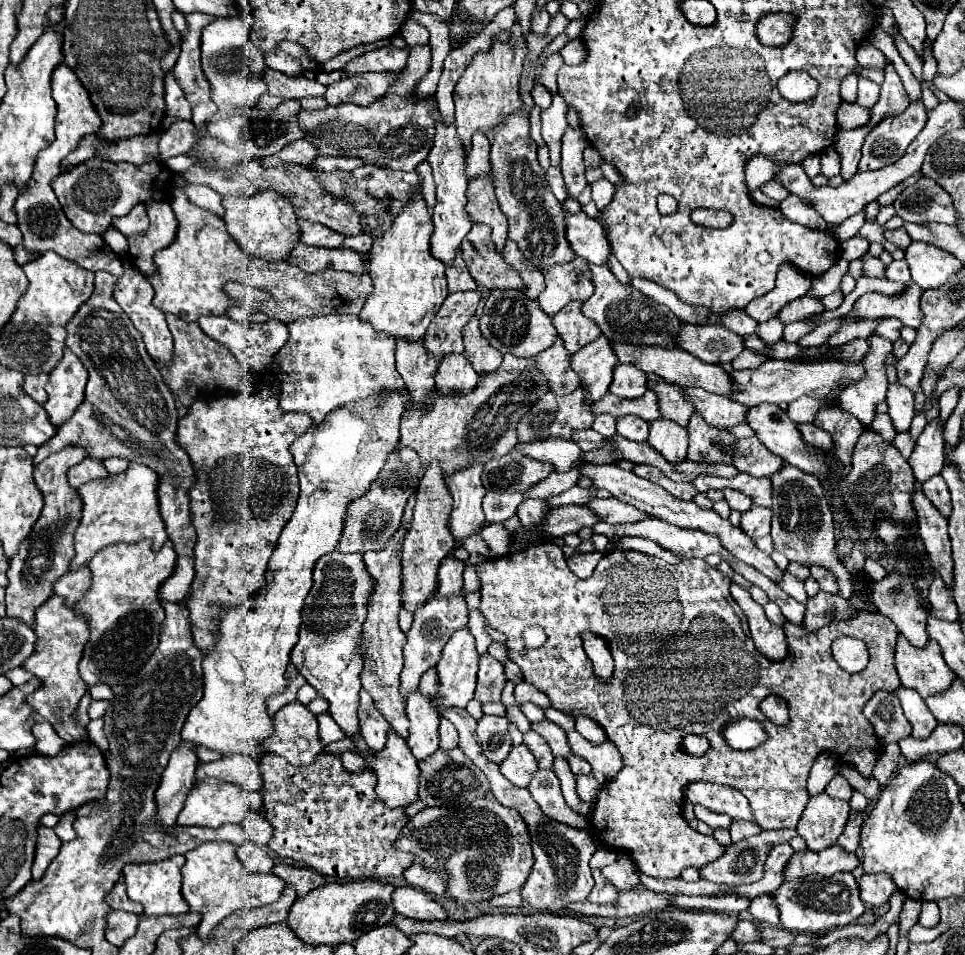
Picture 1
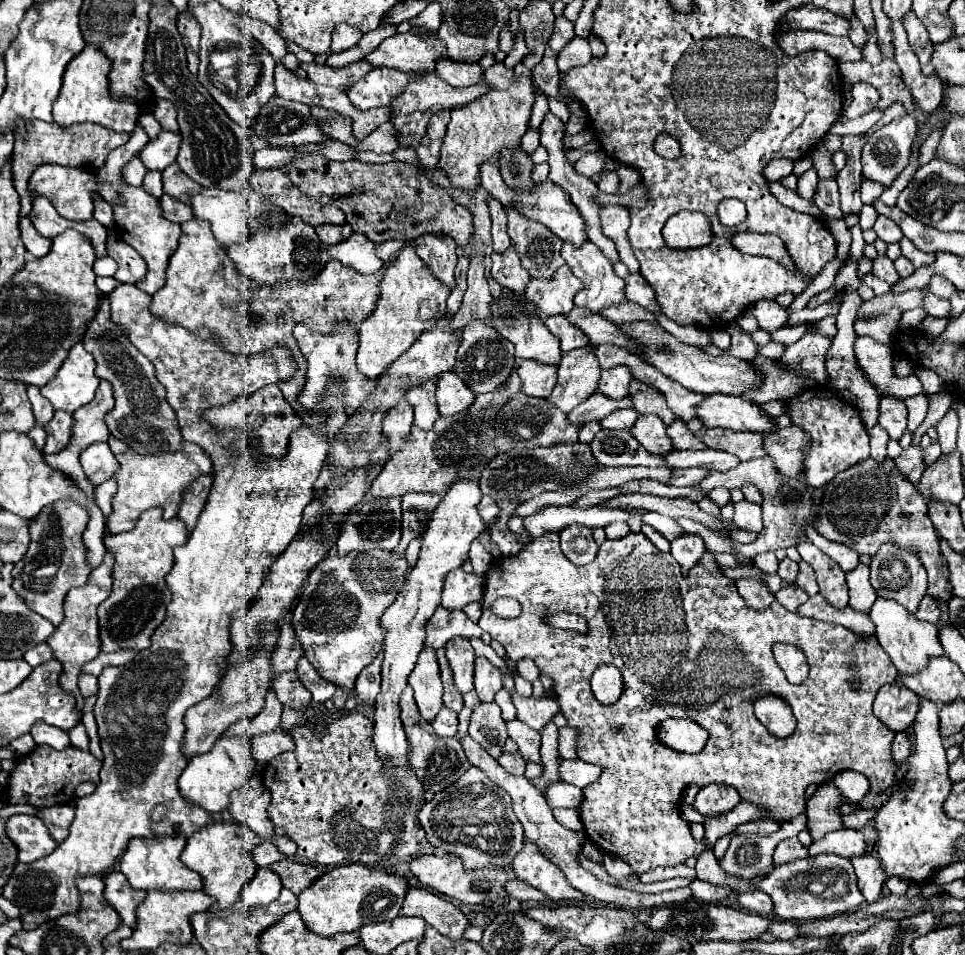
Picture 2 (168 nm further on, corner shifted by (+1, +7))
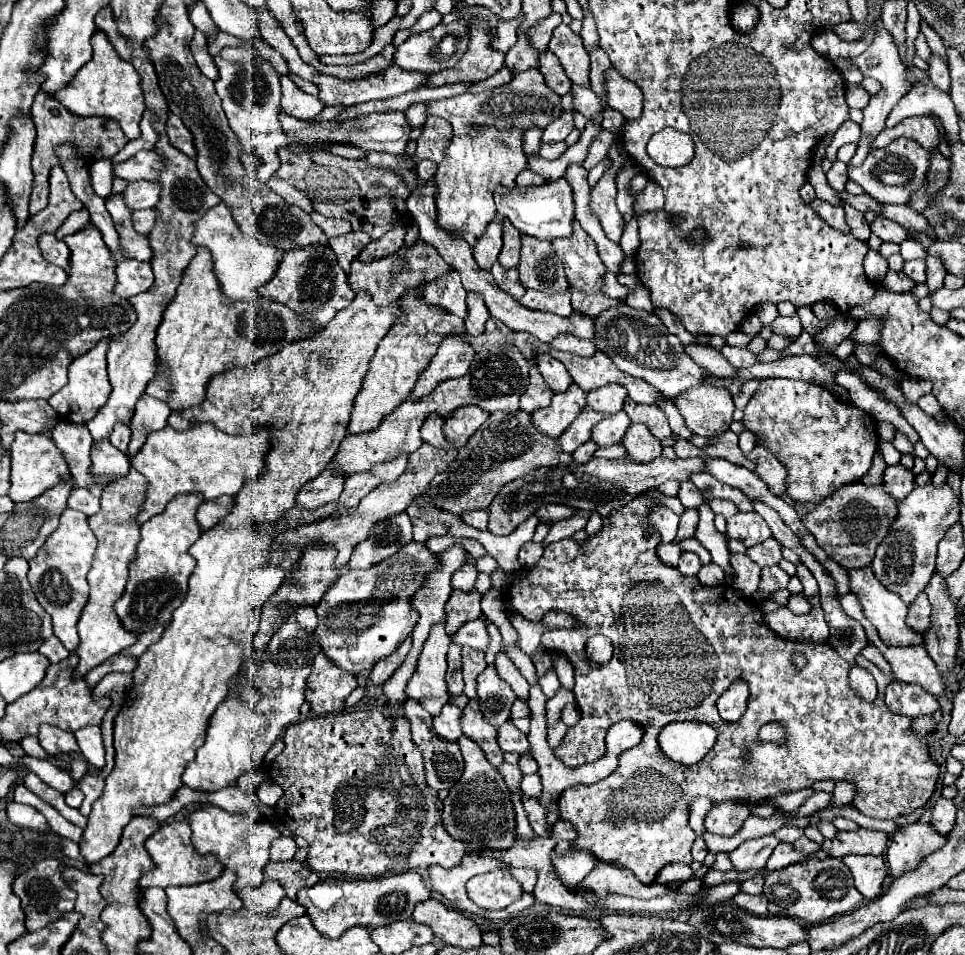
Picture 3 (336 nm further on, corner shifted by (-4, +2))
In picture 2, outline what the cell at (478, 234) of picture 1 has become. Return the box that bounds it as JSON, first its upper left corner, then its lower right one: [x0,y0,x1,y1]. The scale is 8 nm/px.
[283,155,473,247]

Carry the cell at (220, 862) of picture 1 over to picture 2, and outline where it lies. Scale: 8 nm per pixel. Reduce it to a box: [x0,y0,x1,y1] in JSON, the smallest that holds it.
[181,821,263,911]

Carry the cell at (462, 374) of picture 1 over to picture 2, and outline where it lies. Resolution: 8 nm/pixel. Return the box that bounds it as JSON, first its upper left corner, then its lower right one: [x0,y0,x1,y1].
[437,371,475,417]

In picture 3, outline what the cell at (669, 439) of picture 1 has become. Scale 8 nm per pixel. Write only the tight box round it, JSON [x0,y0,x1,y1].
[622,424,662,462]

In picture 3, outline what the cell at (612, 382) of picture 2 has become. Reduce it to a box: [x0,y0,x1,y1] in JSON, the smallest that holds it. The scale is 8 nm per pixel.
[586,384,628,414]

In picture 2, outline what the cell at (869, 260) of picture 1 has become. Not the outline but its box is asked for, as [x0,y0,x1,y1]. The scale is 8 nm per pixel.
[873,255,901,285]

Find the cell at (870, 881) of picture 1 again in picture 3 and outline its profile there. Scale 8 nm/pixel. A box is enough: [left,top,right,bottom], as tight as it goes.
[844,856,886,900]

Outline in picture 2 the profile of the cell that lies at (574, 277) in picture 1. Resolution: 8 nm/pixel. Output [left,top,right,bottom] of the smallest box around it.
[525,265,583,317]

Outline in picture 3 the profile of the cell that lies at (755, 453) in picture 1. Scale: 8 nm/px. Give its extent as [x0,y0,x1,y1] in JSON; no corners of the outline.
[690,430,756,470]

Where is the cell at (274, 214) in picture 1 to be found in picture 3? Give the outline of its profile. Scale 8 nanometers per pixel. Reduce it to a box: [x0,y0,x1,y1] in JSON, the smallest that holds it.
[258,246,356,328]

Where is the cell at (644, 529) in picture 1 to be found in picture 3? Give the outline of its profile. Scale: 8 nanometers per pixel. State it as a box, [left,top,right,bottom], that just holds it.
[678,552,700,576]

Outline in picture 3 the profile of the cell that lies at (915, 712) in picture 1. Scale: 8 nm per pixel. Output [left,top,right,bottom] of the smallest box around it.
[886,820,948,878]

